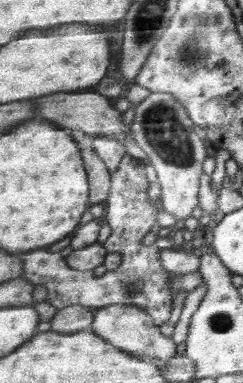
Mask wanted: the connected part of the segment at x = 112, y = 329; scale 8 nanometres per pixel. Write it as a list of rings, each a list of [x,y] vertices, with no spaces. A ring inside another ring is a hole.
[[[125,305],[109,306],[98,309],[95,317],[92,330],[119,349],[124,349],[145,360],[161,359],[169,362],[178,356],[178,343],[172,336],[163,335],[154,317],[143,308]]]

